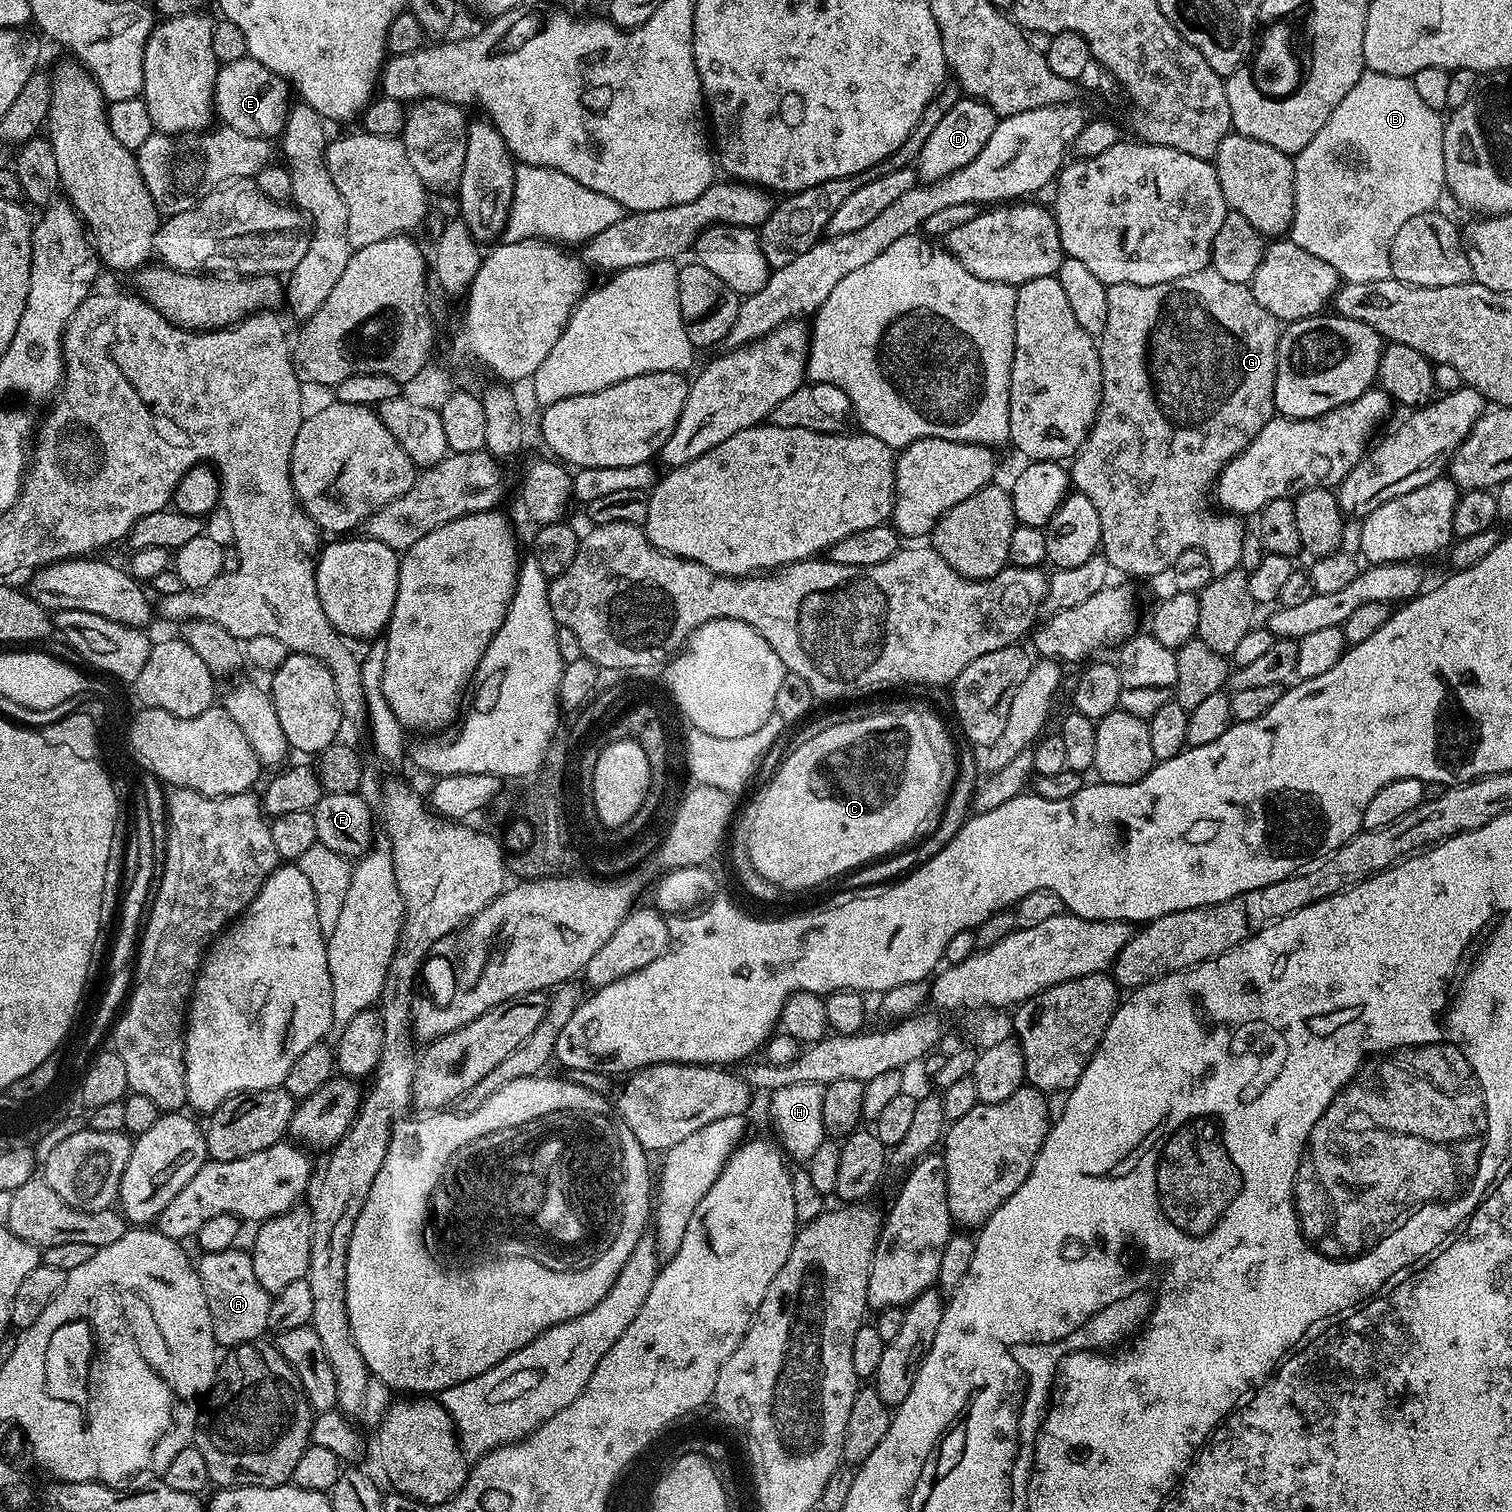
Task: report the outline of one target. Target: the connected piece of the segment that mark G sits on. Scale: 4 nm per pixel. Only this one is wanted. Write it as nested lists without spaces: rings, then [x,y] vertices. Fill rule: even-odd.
[[[1211,266],[1198,270],[1194,274],[1186,274],[1186,278],[1174,278],[1174,282],[1166,282],[1158,286],[1134,286],[1133,284],[1110,284],[1107,285],[1108,293],[1106,294],[1106,330],[1098,338],[1098,347],[1100,349],[1100,365],[1102,366],[1102,394],[1100,395],[1100,409],[1096,415],[1096,420],[1092,423],[1092,428],[1088,431],[1088,438],[1084,445],[1080,447],[1079,452],[1070,460],[1070,484],[1075,491],[1086,494],[1086,498],[1090,498],[1090,502],[1094,502],[1094,510],[1098,510],[1098,522],[1102,522],[1102,534],[1100,535],[1100,547],[1102,555],[1108,560],[1109,569],[1125,572],[1128,576],[1156,576],[1159,572],[1167,573],[1171,569],[1174,558],[1178,558],[1178,554],[1182,554],[1186,550],[1202,550],[1202,554],[1206,554],[1206,558],[1210,558],[1210,570],[1213,577],[1225,576],[1230,574],[1230,570],[1240,567],[1240,559],[1242,558],[1242,542],[1246,535],[1246,529],[1243,528],[1241,521],[1232,514],[1221,514],[1219,511],[1207,512],[1204,509],[1204,491],[1211,489],[1216,483],[1216,479],[1220,477],[1220,472],[1229,462],[1240,452],[1246,450],[1250,442],[1264,426],[1268,420],[1274,416],[1274,386],[1276,385],[1276,347],[1280,341],[1281,325],[1266,310],[1262,310],[1262,306],[1258,306],[1258,302],[1254,302],[1254,294],[1251,287],[1247,284],[1239,284],[1238,282],[1226,282],[1226,278],[1222,278],[1222,274],[1218,274],[1218,270],[1214,270]]]

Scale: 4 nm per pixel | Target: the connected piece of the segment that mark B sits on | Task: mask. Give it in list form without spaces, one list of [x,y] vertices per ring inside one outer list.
[[[1365,71],[1363,76],[1354,82],[1354,90],[1334,106],[1334,114],[1326,118],[1326,126],[1310,138],[1310,142],[1302,151],[1295,153],[1292,161],[1294,170],[1294,214],[1292,215],[1292,226],[1290,239],[1295,242],[1306,254],[1314,254],[1314,258],[1322,258],[1326,266],[1332,266],[1340,275],[1341,281],[1349,284],[1358,282],[1382,282],[1392,275],[1390,270],[1390,246],[1394,242],[1394,234],[1423,212],[1433,211],[1440,200],[1440,195],[1445,195],[1446,185],[1444,182],[1444,159],[1442,158],[1442,138],[1444,137],[1444,120],[1441,113],[1430,110],[1426,102],[1414,90],[1411,79],[1407,76],[1391,76],[1390,74],[1378,74],[1377,72]]]

